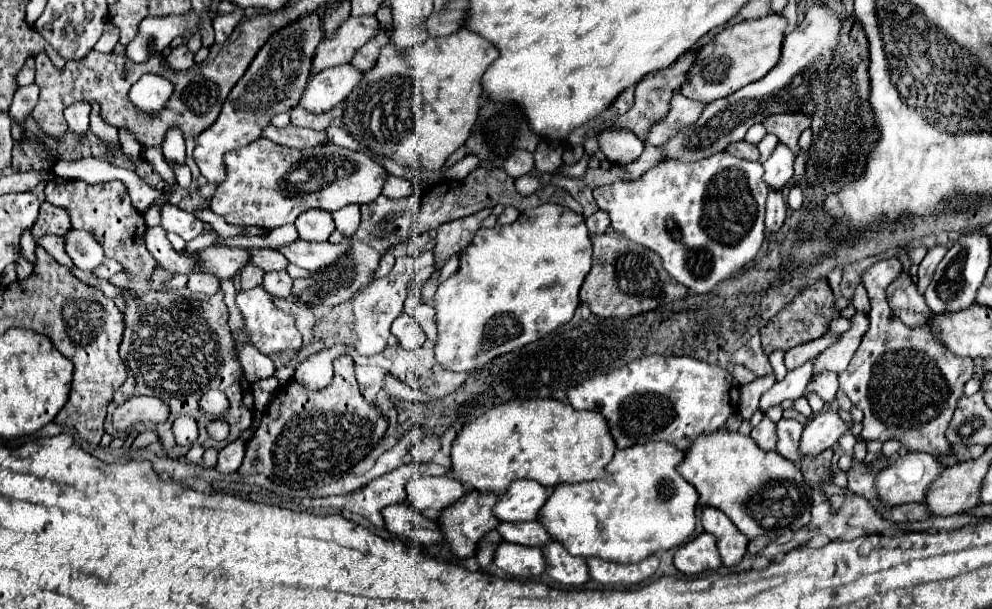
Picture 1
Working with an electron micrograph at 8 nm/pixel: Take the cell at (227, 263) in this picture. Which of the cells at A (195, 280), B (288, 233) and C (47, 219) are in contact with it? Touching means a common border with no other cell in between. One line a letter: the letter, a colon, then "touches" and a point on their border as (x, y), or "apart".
A: touches (211, 275)
B: touches (232, 246)
C: apart

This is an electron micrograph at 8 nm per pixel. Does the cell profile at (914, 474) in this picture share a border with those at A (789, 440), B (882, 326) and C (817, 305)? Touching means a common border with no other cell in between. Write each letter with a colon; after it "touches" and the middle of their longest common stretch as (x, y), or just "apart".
A: apart
B: touches (926, 453)
C: apart

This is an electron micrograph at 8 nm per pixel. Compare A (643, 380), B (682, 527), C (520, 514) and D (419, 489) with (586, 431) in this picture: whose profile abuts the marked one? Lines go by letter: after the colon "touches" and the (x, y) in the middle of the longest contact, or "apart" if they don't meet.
A: touches (603, 418)
B: touches (588, 480)
C: touches (525, 478)
D: touches (457, 480)

